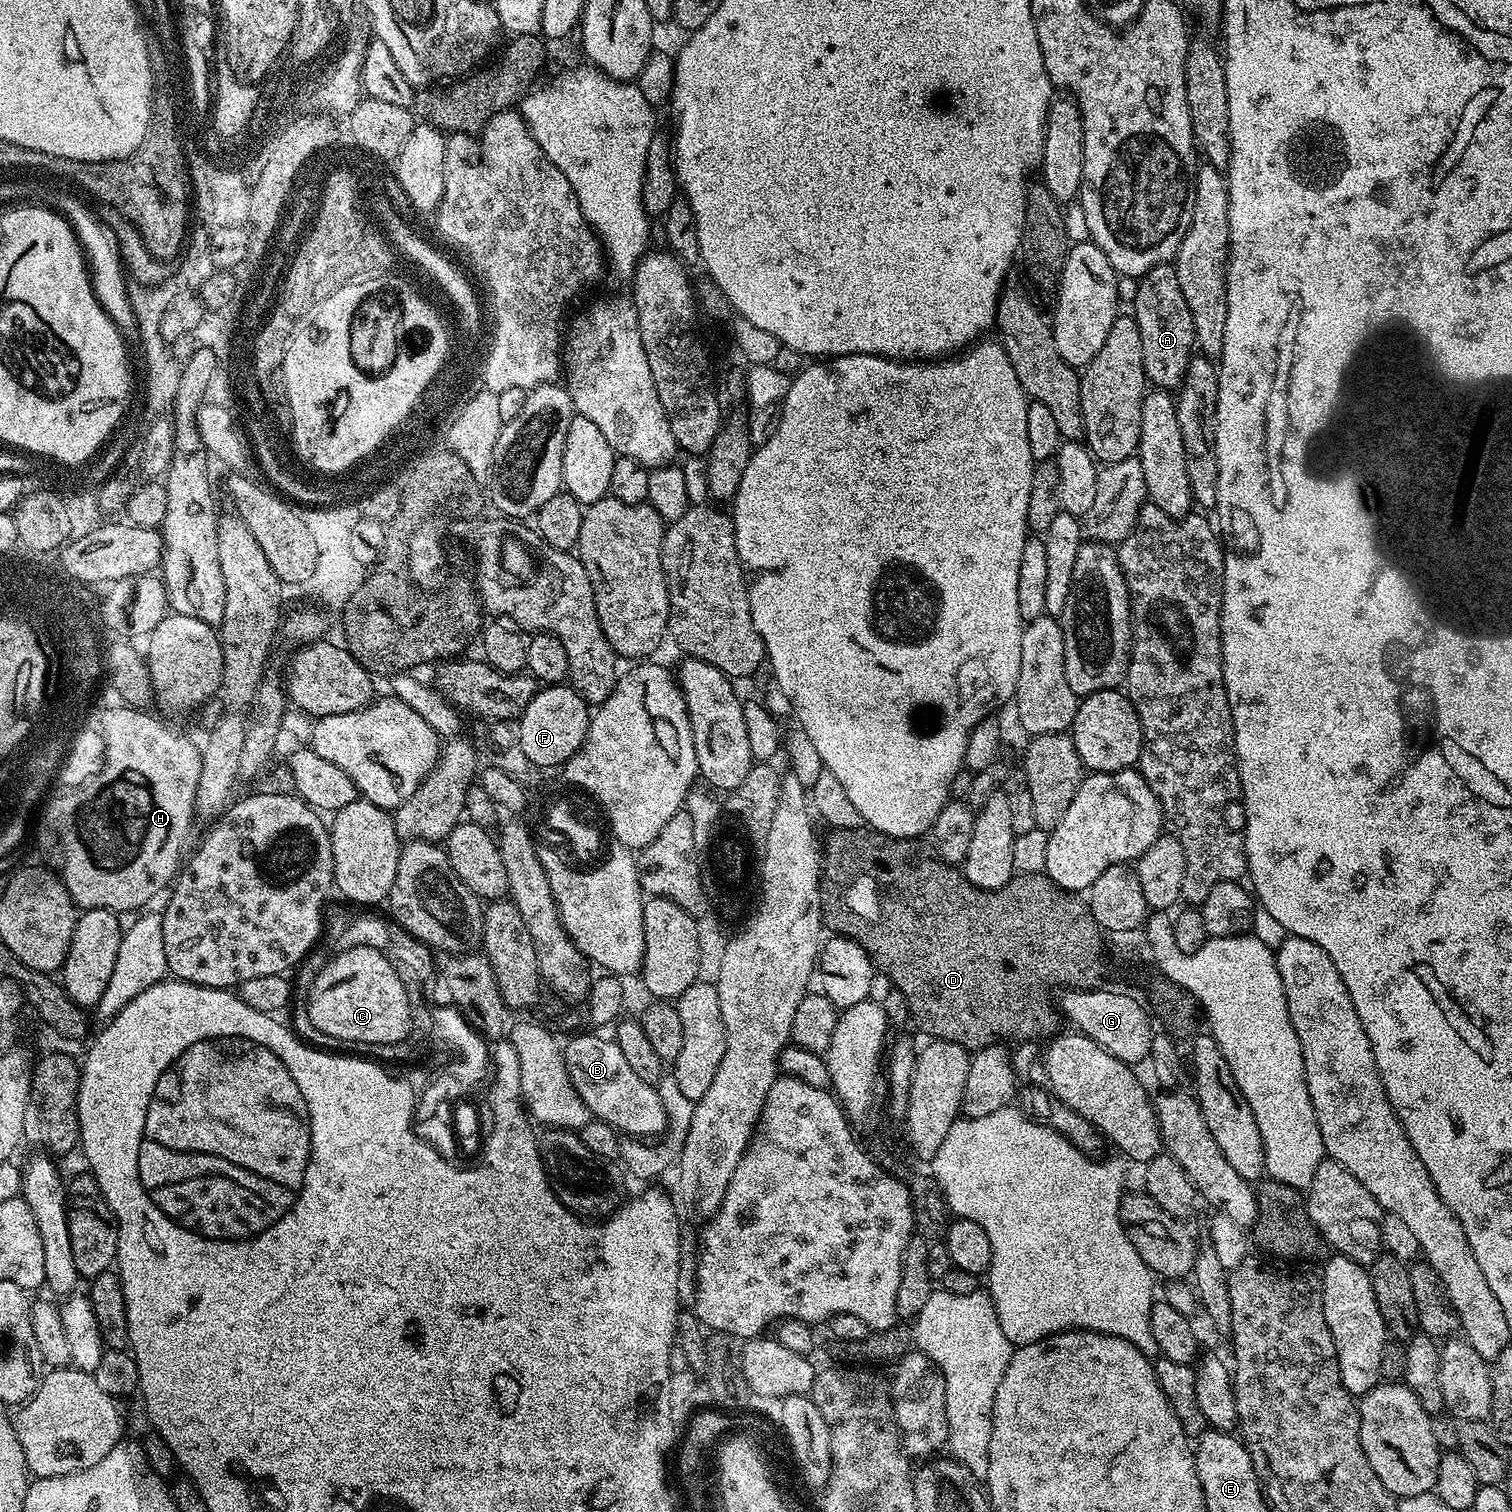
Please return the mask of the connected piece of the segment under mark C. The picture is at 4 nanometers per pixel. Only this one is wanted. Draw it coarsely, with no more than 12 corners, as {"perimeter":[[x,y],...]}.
{"perimeter":[[344,948],[308,988],[332,1040],[403,1044],[414,1004],[391,959]]}

